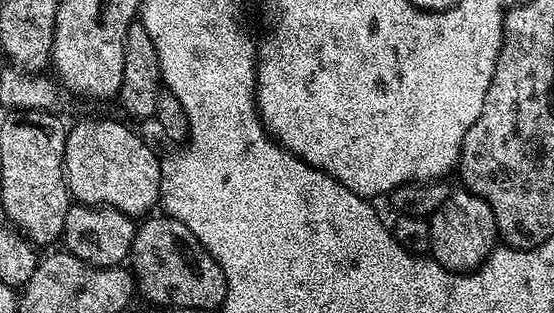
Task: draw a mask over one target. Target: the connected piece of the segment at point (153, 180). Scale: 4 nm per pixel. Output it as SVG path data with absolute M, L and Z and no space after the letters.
M82 120L66 133L66 185L77 203L120 210L131 218L155 211L162 161L132 129L118 120Z

